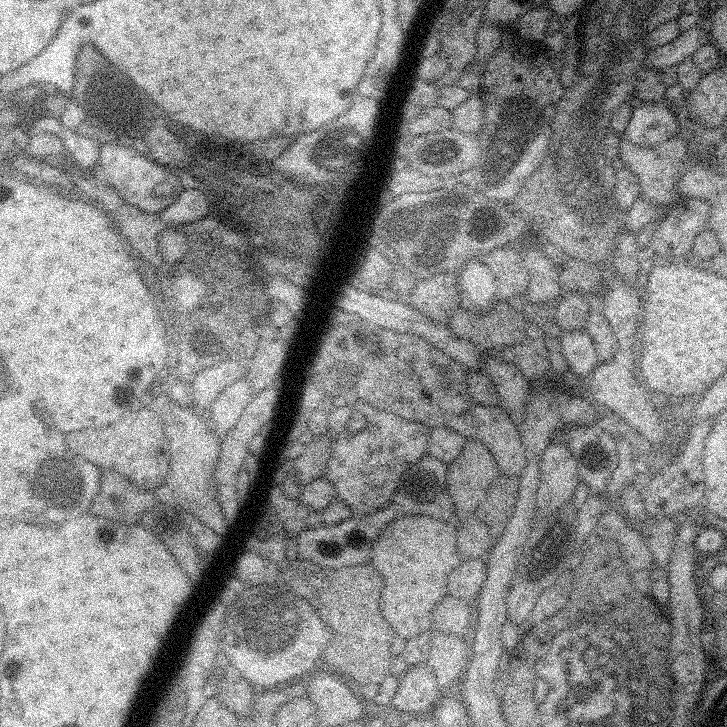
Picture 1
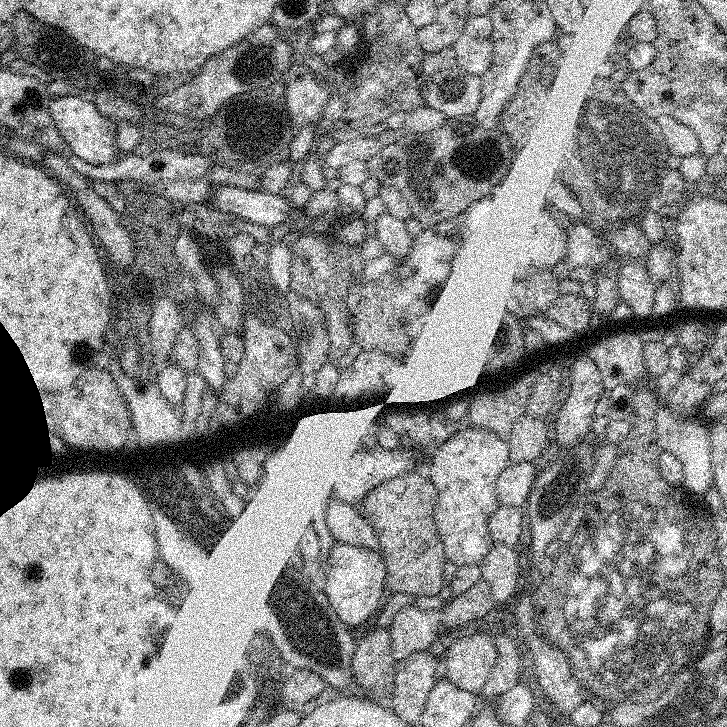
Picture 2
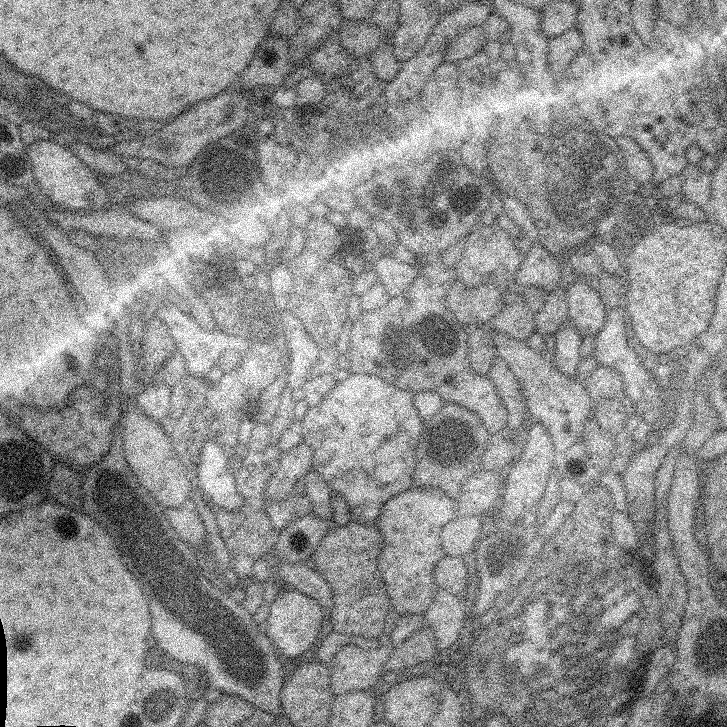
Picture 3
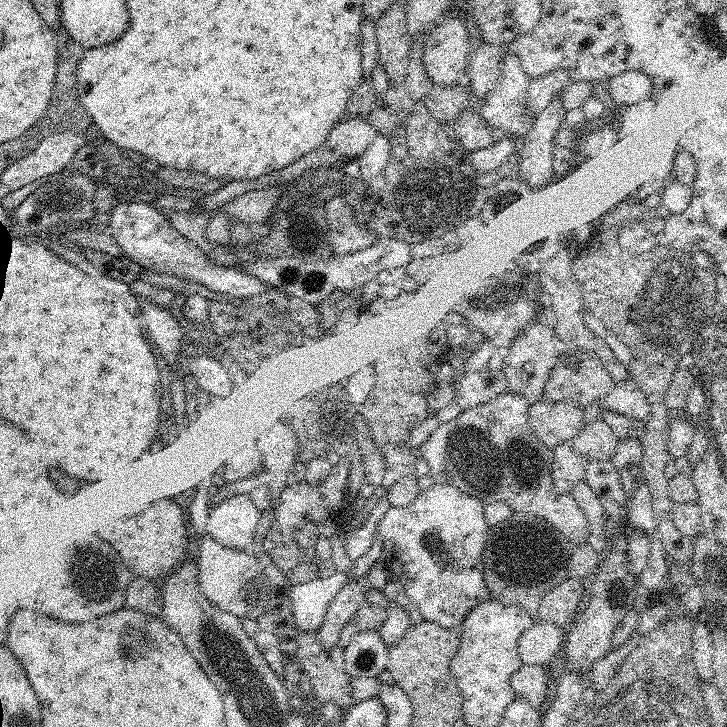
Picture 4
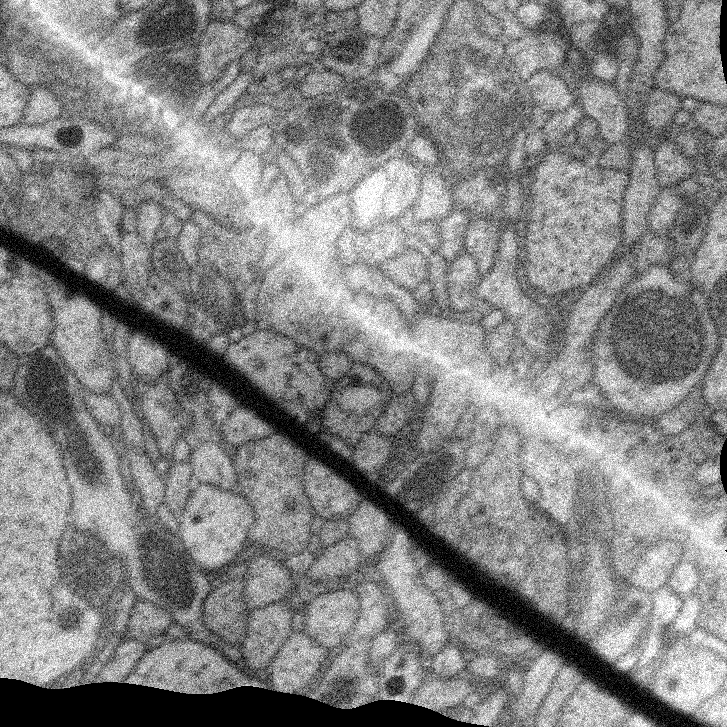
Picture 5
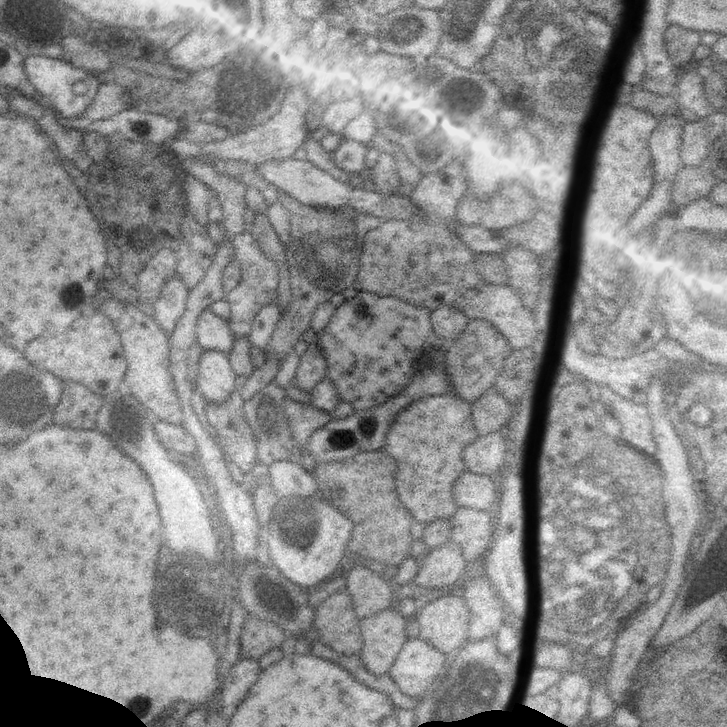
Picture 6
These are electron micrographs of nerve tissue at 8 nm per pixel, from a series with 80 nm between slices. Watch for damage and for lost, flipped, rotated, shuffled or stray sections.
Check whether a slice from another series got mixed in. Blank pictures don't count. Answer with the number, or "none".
none

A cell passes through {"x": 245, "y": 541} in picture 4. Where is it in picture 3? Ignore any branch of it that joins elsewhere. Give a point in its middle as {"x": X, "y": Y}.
{"x": 156, "y": 400}

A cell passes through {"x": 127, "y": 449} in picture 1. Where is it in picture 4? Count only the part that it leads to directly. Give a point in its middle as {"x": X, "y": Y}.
{"x": 152, "y": 544}

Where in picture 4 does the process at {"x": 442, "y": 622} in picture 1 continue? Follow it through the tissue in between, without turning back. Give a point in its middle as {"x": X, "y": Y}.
{"x": 531, "y": 683}

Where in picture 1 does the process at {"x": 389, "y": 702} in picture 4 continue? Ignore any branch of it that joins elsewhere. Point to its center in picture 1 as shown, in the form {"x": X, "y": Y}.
{"x": 255, "y": 571}

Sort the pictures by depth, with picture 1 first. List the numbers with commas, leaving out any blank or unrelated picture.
1, 6, 5, 2, 3, 4

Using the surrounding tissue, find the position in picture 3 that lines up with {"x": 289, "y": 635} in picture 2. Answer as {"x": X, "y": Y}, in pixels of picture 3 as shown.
{"x": 221, "y": 662}

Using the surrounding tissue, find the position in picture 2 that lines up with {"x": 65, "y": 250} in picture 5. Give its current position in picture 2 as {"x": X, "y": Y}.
{"x": 157, "y": 287}

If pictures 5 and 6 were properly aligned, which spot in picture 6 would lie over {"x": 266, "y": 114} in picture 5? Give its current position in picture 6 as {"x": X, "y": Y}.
{"x": 360, "y": 103}

